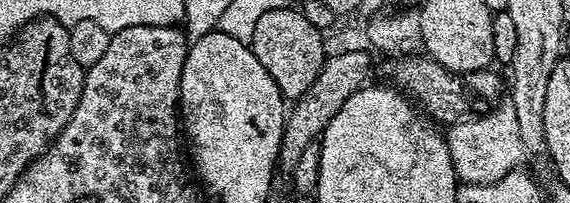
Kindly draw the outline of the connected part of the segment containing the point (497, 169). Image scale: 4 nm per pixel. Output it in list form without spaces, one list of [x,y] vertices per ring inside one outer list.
[[[508,102],[498,103],[496,108],[490,108],[484,114],[474,115],[448,125],[444,133],[445,140],[449,143],[451,162],[455,166],[455,174],[461,184],[490,184],[506,176],[508,172],[520,169],[521,160],[526,159],[523,142],[519,138],[519,122],[515,122],[515,106]]]

